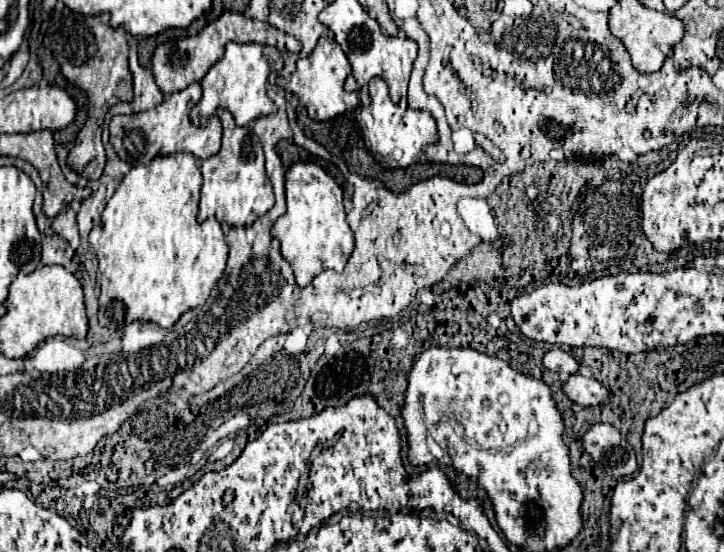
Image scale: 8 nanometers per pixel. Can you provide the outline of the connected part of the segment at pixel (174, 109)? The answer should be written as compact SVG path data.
M192 83L182 91L176 91L168 95L160 105L132 115L114 115L110 121L110 143L114 145L120 159L124 159L130 165L142 165L152 161L156 155L186 151L196 155L198 159L212 157L220 149L222 139L222 127L220 119L214 115L210 117L206 127L196 127L190 121L190 109L200 101L202 97L202 85Z

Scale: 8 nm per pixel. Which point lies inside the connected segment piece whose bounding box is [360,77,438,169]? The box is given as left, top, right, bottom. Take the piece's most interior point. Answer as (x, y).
(399, 134)

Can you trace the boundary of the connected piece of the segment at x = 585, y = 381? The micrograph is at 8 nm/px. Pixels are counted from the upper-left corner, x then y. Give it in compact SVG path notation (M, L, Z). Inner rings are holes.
M576 373L574 377L568 377L564 383L564 393L582 407L604 407L610 401L610 391L596 379L582 377Z

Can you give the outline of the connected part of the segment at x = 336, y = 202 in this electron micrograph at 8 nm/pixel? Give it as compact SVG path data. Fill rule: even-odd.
M294 163L286 171L288 209L272 225L272 235L282 245L282 255L290 263L296 283L306 287L326 269L342 271L354 249L354 233L346 221L340 185L316 163Z

